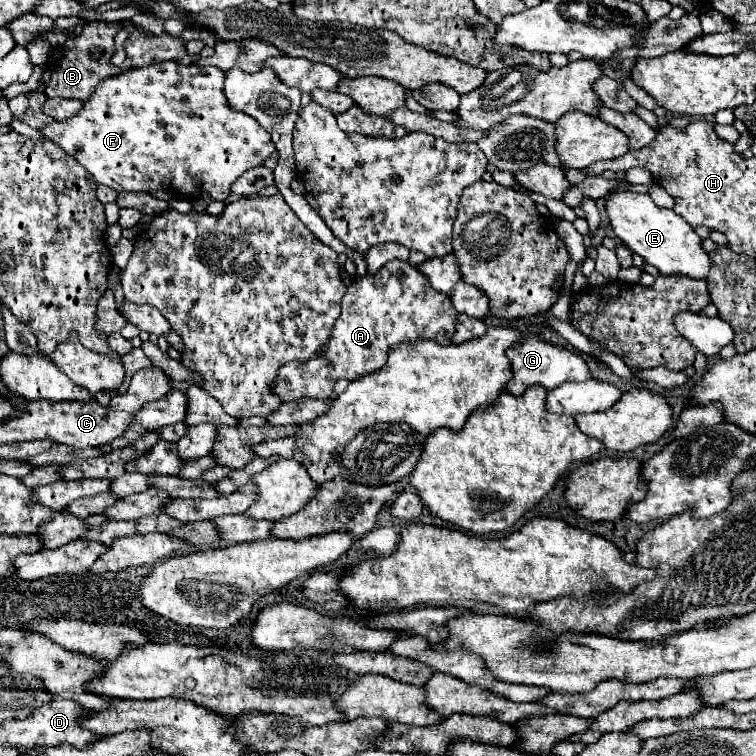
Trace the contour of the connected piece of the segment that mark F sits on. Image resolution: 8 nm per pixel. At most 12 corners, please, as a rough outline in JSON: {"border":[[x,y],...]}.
{"border":[[214,66],[102,80],[40,128],[116,192],[230,196],[276,148]]}

